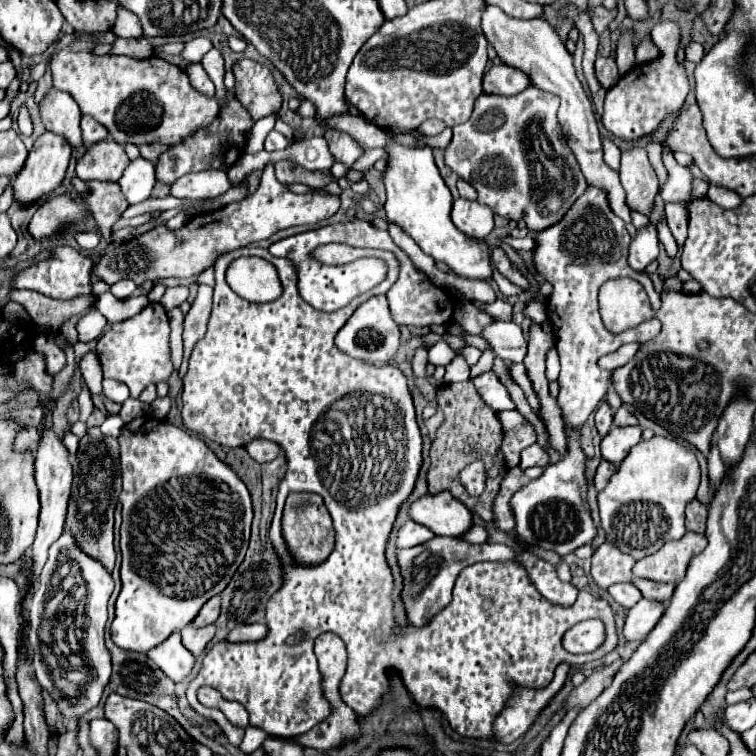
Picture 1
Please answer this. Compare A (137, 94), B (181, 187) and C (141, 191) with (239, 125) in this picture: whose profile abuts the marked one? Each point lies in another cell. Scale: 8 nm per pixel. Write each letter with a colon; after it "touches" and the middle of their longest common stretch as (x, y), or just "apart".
A: touches (197, 130)
B: touches (199, 170)
C: touches (154, 172)

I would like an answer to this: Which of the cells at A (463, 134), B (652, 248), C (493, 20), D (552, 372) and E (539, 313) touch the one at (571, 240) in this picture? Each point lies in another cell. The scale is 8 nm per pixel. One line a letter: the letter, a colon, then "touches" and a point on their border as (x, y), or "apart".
A: touches (565, 214)
B: touches (628, 261)
C: touches (607, 203)
D: touches (559, 361)
E: touches (546, 310)

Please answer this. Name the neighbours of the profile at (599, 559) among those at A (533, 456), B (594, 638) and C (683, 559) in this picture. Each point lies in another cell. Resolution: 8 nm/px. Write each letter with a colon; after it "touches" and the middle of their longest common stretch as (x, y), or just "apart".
A: apart
B: apart
C: touches (632, 569)

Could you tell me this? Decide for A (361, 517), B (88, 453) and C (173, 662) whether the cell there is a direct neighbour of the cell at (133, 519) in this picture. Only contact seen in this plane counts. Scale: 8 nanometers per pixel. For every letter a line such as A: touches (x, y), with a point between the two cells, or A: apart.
A: touches (189, 431)
B: touches (119, 469)
C: touches (162, 642)

